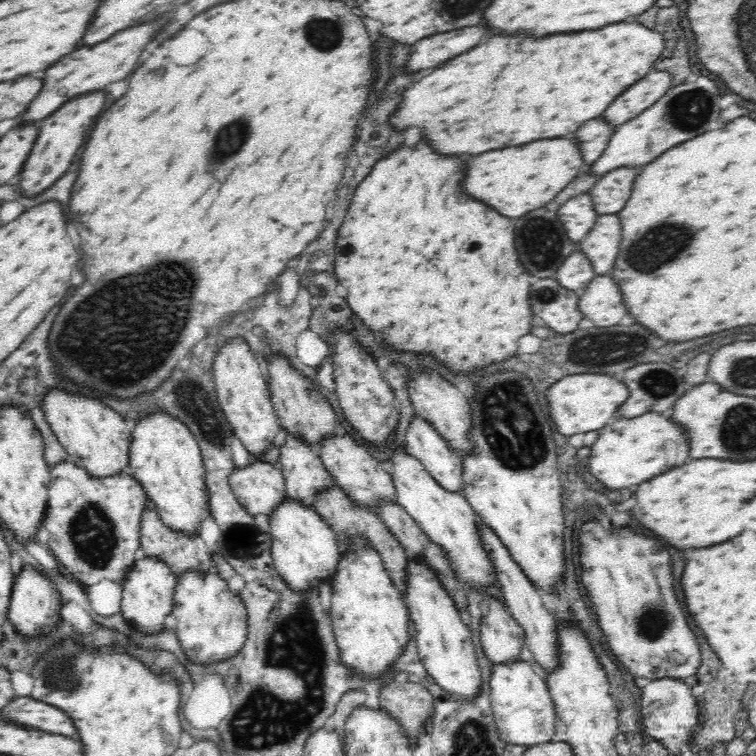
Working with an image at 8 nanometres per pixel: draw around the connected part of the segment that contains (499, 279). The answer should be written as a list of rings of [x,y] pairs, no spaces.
[[[420,138],[420,140],[418,140],[418,142],[416,142],[416,144],[412,144],[412,146],[406,146],[406,144],[402,144],[402,146],[398,146],[398,148],[396,148],[396,150],[394,150],[394,152],[390,152],[390,154],[388,154],[388,156],[386,156],[386,158],[382,158],[382,160],[378,160],[378,162],[376,162],[376,164],[374,164],[374,168],[372,168],[372,172],[370,172],[370,174],[368,174],[368,176],[366,176],[366,178],[364,178],[364,180],[362,180],[362,182],[360,182],[360,186],[358,186],[358,188],[356,188],[356,194],[354,194],[354,198],[352,198],[352,204],[350,204],[350,208],[348,208],[348,212],[346,212],[346,220],[344,220],[344,224],[342,224],[342,228],[340,228],[340,232],[339,232],[339,234],[340,234],[340,236],[338,236],[338,244],[337,244],[337,245],[336,245],[336,254],[338,254],[338,256],[336,256],[336,274],[338,274],[338,276],[337,276],[337,278],[338,278],[338,280],[339,280],[339,282],[342,282],[342,284],[344,284],[344,286],[346,286],[346,288],[348,288],[348,292],[350,292],[350,294],[348,294],[348,298],[347,298],[347,300],[348,300],[348,302],[349,302],[349,305],[350,305],[350,306],[352,306],[352,310],[354,310],[354,312],[356,312],[356,314],[358,314],[358,316],[360,316],[360,318],[362,318],[362,320],[364,320],[364,322],[366,322],[366,324],[368,324],[368,326],[370,326],[370,328],[372,328],[372,330],[380,330],[380,328],[382,328],[382,330],[384,330],[384,334],[386,334],[386,340],[390,340],[390,342],[392,342],[392,344],[394,344],[394,346],[396,346],[396,348],[412,348],[412,350],[418,350],[418,352],[428,352],[428,354],[434,354],[434,356],[436,356],[436,358],[438,358],[438,360],[442,360],[442,362],[446,362],[446,364],[448,364],[448,366],[452,366],[452,368],[456,368],[456,370],[468,370],[468,368],[474,368],[474,366],[482,366],[482,364],[488,364],[488,362],[496,362],[496,360],[498,360],[498,362],[500,362],[500,361],[501,361],[501,360],[504,360],[504,358],[508,358],[508,356],[512,356],[512,355],[514,355],[514,354],[516,354],[516,351],[517,351],[517,348],[518,348],[518,340],[520,340],[520,338],[522,338],[522,336],[524,336],[524,334],[528,334],[528,333],[530,333],[530,332],[531,332],[531,328],[532,328],[532,327],[533,327],[533,325],[532,325],[532,320],[534,320],[534,316],[535,316],[535,314],[534,314],[534,311],[533,311],[533,303],[532,303],[532,304],[530,304],[530,302],[532,302],[532,301],[533,301],[533,296],[532,296],[532,300],[530,300],[530,294],[533,294],[533,292],[530,292],[530,286],[532,286],[532,280],[534,280],[534,275],[533,275],[533,273],[532,273],[532,274],[530,274],[530,272],[528,272],[528,270],[526,270],[526,268],[524,268],[524,266],[522,266],[522,262],[520,262],[520,256],[518,256],[518,250],[516,250],[516,238],[514,238],[514,236],[516,236],[516,234],[514,234],[514,232],[516,232],[516,228],[514,228],[514,224],[510,224],[510,218],[506,218],[506,216],[502,216],[502,214],[500,214],[500,212],[498,212],[498,210],[496,210],[496,208],[492,208],[492,206],[488,206],[488,204],[486,204],[486,202],[482,202],[482,200],[476,200],[476,198],[474,198],[474,196],[472,196],[472,194],[468,194],[468,192],[466,192],[466,190],[462,190],[462,186],[464,186],[464,182],[466,182],[466,176],[468,176],[468,160],[466,160],[466,158],[462,158],[462,156],[460,156],[460,154],[440,154],[440,152],[436,152],[436,150],[434,150],[434,146],[432,146],[432,144],[430,144],[430,140],[428,140],[428,138]]]

